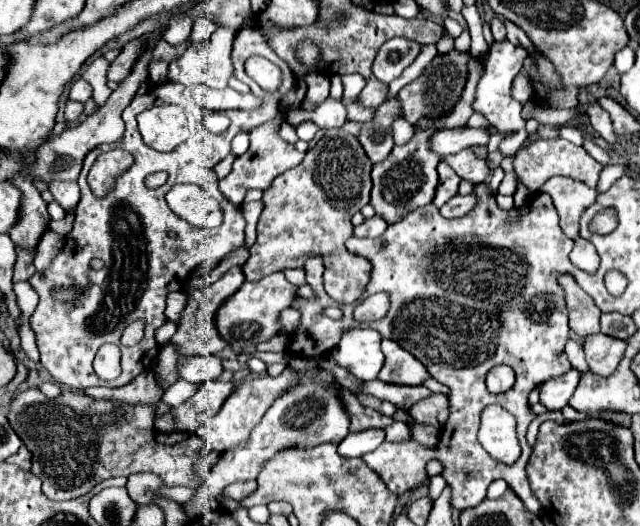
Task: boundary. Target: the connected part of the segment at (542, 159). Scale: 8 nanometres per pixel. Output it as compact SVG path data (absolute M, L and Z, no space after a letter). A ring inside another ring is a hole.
M560 137L556 139L540 139L530 147L524 147L516 159L514 159L514 167L518 167L518 175L524 175L524 185L534 193L538 191L550 177L562 175L562 177L572 177L582 181L588 187L596 187L598 183L598 175L602 171L602 165L592 159L588 155L588 151L584 147L576 147L570 141L564 141Z

